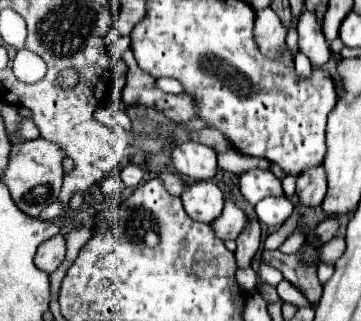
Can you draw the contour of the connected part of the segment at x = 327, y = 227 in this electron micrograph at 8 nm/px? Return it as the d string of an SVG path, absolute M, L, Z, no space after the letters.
M324 218L318 226L316 226L316 240L318 244L326 244L330 242L338 232L338 218Z

